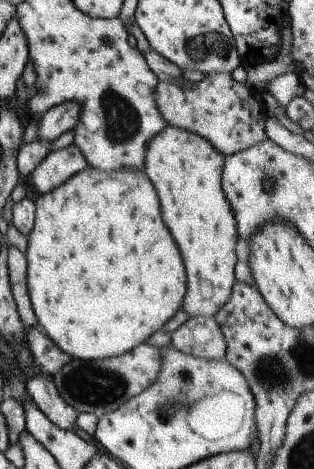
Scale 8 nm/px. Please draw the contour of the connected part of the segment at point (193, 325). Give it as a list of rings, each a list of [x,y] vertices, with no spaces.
[[[190,317],[170,336],[170,346],[207,360],[225,359],[225,341],[213,317]]]

